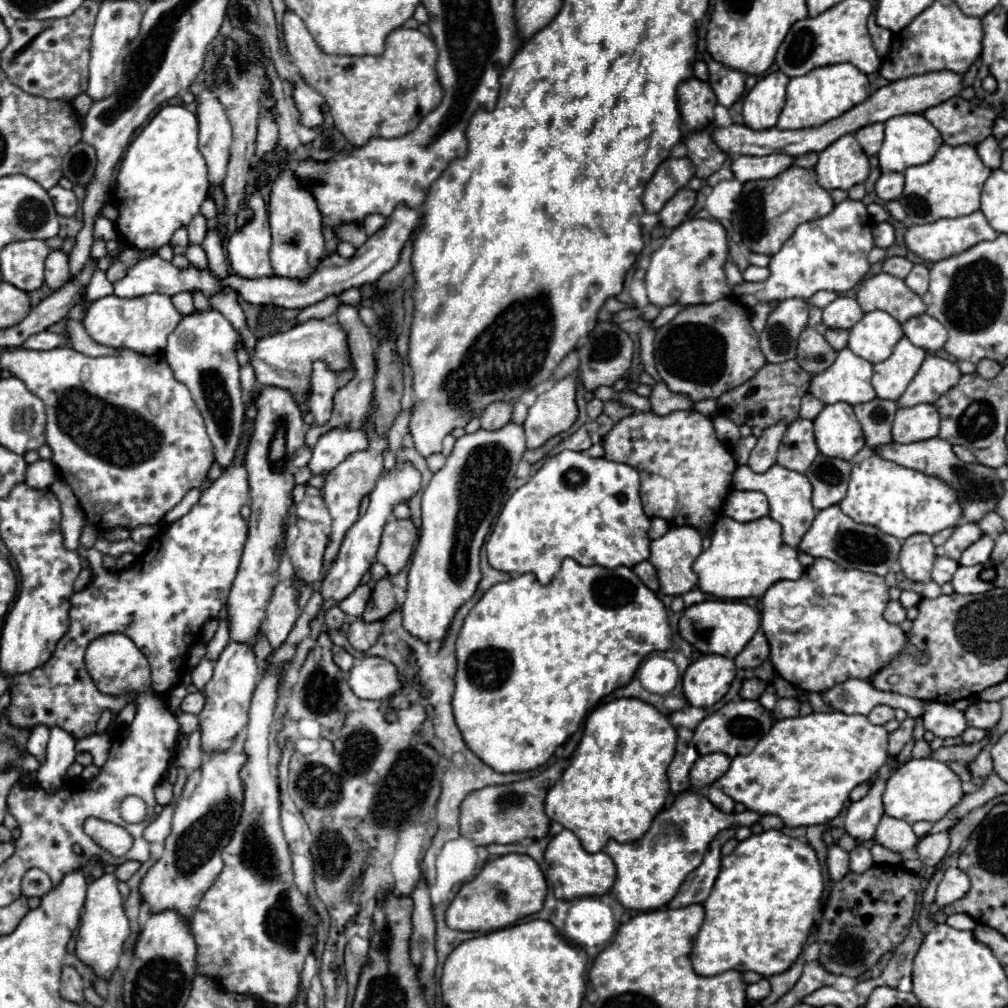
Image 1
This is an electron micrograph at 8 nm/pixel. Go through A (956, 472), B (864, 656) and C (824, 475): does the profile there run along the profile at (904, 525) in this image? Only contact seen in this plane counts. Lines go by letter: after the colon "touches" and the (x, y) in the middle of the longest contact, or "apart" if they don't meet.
A: touches (927, 474)
B: apart
C: touches (847, 486)

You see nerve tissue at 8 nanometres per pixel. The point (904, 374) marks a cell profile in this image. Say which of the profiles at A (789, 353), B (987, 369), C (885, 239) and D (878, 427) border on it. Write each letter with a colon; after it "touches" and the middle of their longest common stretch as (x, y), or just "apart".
A: apart
B: apart
C: apart
D: touches (886, 399)

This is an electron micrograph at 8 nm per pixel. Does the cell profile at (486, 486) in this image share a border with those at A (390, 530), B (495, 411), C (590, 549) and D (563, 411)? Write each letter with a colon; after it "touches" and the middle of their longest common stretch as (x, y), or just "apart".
A: touches (414, 544)
B: touches (496, 428)
C: touches (492, 523)
D: touches (525, 436)

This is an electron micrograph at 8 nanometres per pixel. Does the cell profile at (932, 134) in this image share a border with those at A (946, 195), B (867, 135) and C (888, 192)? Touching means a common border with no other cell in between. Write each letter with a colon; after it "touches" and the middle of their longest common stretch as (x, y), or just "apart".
A: touches (924, 162)
B: touches (883, 139)
C: touches (892, 171)

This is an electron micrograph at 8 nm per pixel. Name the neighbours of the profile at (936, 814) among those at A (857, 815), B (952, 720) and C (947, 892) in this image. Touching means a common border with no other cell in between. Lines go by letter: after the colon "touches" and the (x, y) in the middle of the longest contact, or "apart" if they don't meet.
A: touches (883, 793)
B: apart
C: apart

